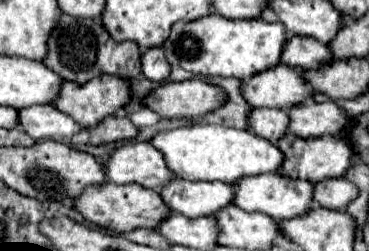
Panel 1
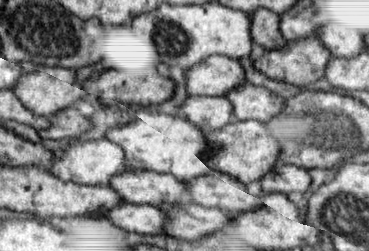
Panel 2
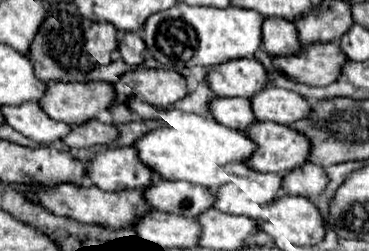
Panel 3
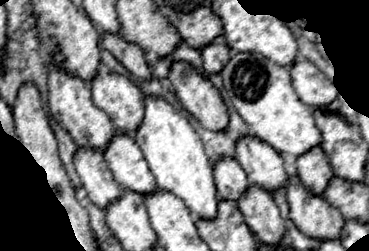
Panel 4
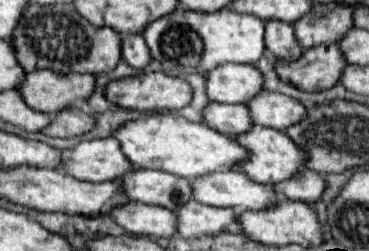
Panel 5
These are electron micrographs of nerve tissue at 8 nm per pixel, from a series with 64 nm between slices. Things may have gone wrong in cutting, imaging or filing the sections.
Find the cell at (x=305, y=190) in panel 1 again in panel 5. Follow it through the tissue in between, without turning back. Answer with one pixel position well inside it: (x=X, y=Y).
(x=233, y=190)

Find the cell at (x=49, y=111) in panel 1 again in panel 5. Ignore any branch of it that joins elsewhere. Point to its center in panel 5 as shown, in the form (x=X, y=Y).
(x=10, y=106)

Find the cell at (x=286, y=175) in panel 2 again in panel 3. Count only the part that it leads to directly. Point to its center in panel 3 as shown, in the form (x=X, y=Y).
(x=308, y=182)

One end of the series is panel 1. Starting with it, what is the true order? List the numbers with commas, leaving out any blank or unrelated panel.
1, 4, 3, 5, 2

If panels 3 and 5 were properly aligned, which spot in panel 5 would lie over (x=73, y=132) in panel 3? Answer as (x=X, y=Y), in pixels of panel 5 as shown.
(x=64, y=125)

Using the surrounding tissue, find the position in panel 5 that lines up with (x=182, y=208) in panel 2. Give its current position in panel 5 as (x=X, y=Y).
(x=174, y=204)

